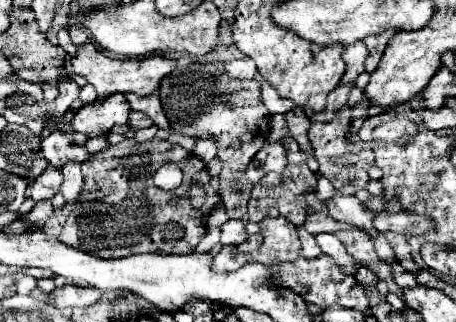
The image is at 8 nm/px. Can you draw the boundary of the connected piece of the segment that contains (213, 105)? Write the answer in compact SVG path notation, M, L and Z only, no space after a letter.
M171 72L159 84L163 112L177 134L193 138L215 138L219 158L225 168L239 172L269 140L269 110L261 102L261 84L257 80L233 80L225 72Z

